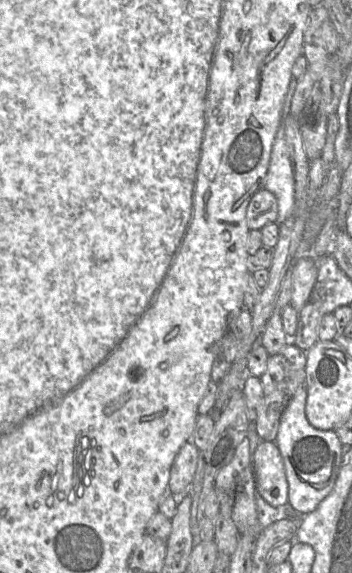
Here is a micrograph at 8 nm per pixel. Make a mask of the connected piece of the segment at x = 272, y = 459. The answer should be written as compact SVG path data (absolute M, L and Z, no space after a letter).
M261 441L254 452L257 491L273 507L288 504L289 485L281 452L274 441Z

